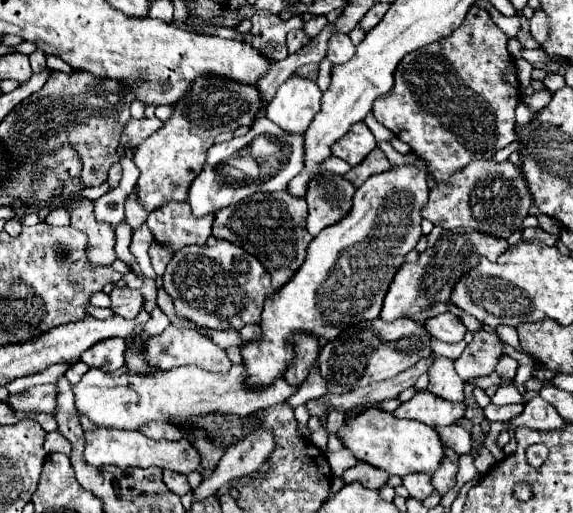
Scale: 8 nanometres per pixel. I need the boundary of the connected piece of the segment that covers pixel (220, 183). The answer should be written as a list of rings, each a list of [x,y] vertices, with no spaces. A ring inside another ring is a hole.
[[[261,117],[257,119],[249,131],[243,135],[243,137],[233,137],[231,141],[223,141],[223,143],[215,143],[209,151],[207,151],[207,163],[203,167],[203,171],[199,173],[199,177],[195,177],[195,181],[191,183],[189,187],[189,205],[193,209],[193,213],[197,217],[201,215],[207,215],[207,213],[215,213],[227,205],[233,205],[233,203],[239,203],[241,199],[257,193],[257,191],[279,191],[279,189],[287,189],[289,181],[301,173],[303,169],[303,163],[305,163],[305,147],[303,147],[303,133],[297,133],[297,135],[291,135],[291,133],[285,133],[281,131],[273,121],[269,121],[267,117]],[[259,135],[275,135],[275,139],[279,139],[281,143],[285,143],[289,147],[289,159],[283,163],[283,169],[279,169],[273,177],[269,179],[261,179],[257,173],[243,173],[241,169],[233,167],[233,159],[237,155],[243,155],[243,151],[251,145],[251,141]]]

